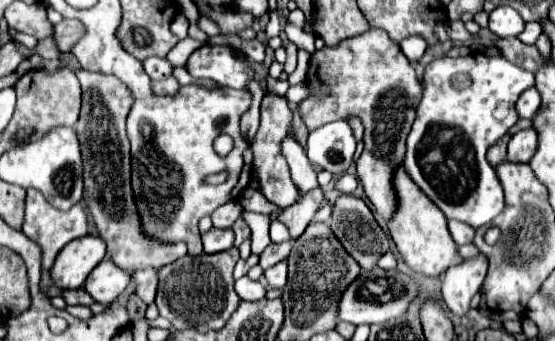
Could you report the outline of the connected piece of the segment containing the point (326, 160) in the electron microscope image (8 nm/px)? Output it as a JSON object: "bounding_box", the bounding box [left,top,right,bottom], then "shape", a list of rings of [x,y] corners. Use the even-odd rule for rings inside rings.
{"bounding_box":[308,121,356,175],"shape":[[[346,121],[326,123],[308,135],[308,159],[334,175],[340,175],[350,167],[354,151],[356,139]]]}

